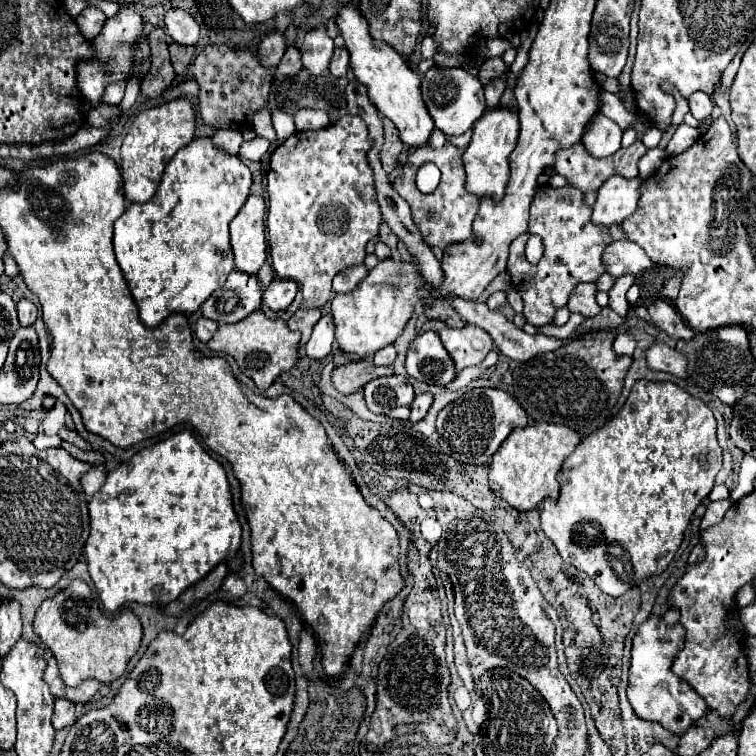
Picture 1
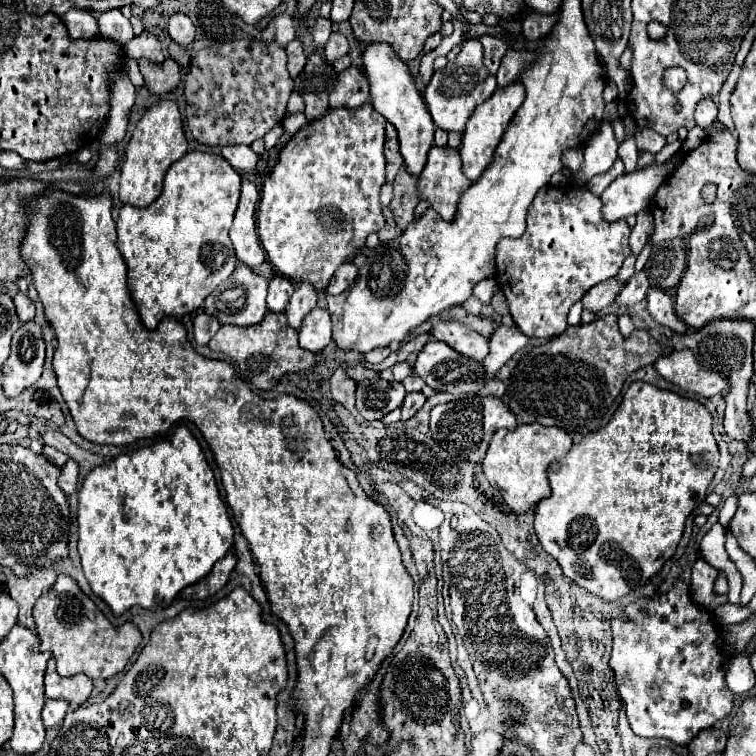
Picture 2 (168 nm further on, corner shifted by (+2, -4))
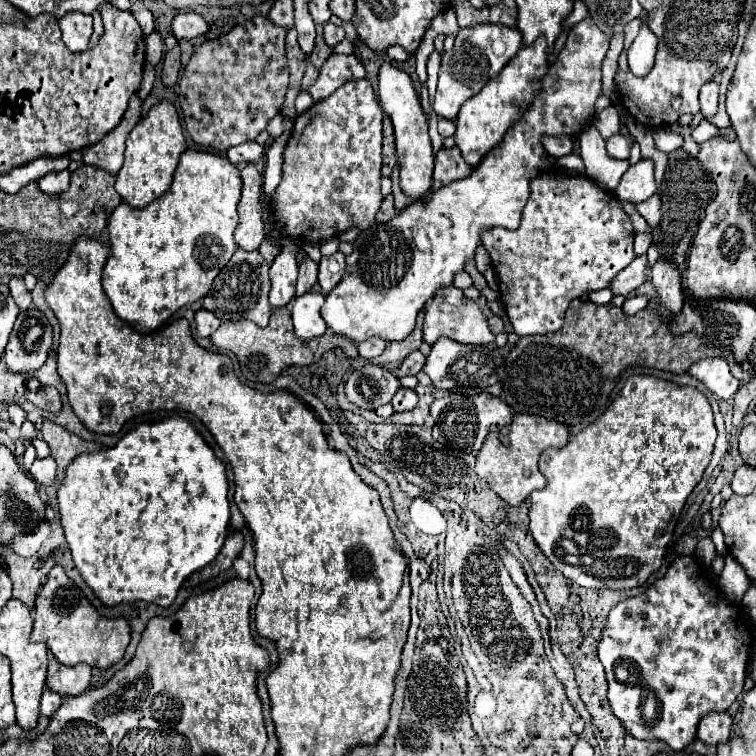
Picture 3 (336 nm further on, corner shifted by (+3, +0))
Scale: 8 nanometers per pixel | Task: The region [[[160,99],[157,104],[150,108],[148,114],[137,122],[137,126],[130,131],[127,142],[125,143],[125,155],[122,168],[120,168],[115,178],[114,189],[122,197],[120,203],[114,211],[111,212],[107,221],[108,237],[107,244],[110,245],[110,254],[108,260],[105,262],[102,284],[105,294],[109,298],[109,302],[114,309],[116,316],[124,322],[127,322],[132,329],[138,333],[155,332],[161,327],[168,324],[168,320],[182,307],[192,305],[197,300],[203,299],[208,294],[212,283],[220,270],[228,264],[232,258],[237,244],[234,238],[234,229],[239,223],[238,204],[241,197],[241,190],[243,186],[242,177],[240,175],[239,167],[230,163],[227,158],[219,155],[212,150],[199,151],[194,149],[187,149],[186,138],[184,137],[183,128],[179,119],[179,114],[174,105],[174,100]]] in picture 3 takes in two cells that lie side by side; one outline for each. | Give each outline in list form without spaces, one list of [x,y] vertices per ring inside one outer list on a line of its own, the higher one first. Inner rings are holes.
[[[163,99],[154,104],[130,131],[125,143],[124,162],[115,178],[114,189],[120,194],[122,201],[132,208],[144,208],[168,191],[180,155],[187,149],[175,102]]]
[[[186,149],[165,194],[144,208],[132,208],[123,201],[111,212],[107,221],[110,254],[104,265],[102,284],[116,316],[138,333],[161,329],[177,310],[203,299],[232,258],[237,247],[233,233],[239,223],[237,207],[243,186],[239,169],[212,150]]]

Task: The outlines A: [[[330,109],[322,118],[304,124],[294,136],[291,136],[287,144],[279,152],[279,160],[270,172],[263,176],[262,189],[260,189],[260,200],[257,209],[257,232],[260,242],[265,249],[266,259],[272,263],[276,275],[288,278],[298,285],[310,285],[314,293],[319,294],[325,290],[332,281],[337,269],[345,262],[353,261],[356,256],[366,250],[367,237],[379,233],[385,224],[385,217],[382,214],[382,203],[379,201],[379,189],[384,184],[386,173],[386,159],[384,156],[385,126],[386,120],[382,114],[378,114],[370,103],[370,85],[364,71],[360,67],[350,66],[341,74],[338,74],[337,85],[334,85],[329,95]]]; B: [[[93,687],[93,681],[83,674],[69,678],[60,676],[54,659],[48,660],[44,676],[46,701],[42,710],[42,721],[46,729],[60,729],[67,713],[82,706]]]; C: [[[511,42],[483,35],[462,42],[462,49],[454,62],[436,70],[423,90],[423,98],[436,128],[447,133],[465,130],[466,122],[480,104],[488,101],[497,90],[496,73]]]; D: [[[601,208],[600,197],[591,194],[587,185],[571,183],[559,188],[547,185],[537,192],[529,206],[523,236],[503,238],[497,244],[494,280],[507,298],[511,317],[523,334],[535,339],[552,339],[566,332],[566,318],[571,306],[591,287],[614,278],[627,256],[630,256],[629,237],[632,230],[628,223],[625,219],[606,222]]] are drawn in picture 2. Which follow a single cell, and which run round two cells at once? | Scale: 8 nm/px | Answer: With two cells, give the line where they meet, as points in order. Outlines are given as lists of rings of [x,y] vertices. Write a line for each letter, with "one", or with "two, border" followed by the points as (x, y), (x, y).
A: two, border (369, 103), (364, 103), (356, 108), (330, 109)
B: two, border (46, 699), (63, 699), (71, 709)
C: two, border (477, 38), (483, 49), (482, 65), (491, 74), (495, 75)
D: one

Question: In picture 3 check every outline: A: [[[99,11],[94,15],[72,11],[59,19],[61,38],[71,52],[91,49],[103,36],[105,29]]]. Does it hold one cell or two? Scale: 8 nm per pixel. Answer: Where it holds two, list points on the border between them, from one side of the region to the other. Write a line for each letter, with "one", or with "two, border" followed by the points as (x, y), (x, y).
A: two, border (93, 15), (91, 40), (87, 44), (87, 48)

